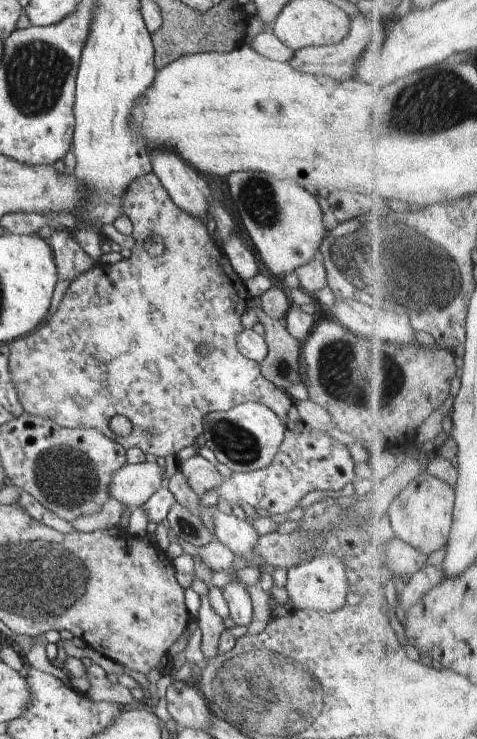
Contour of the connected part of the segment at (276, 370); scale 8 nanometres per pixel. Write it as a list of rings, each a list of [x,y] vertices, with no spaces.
[[[252,298],[247,300],[247,308],[256,312],[260,324],[265,328],[263,337],[267,355],[259,363],[262,376],[287,392],[291,385],[303,381],[300,360],[302,343],[288,332],[286,322],[270,318]]]

